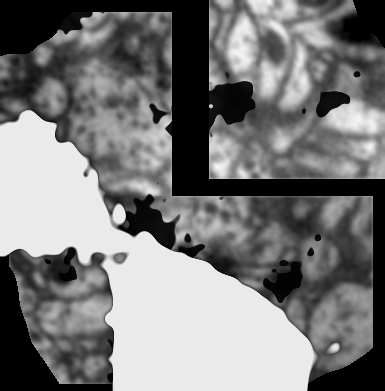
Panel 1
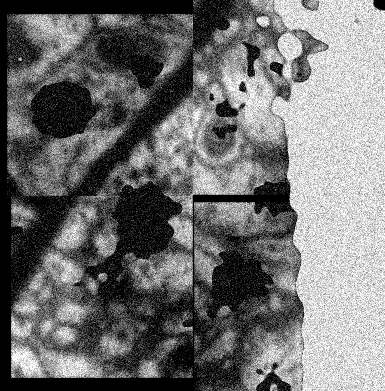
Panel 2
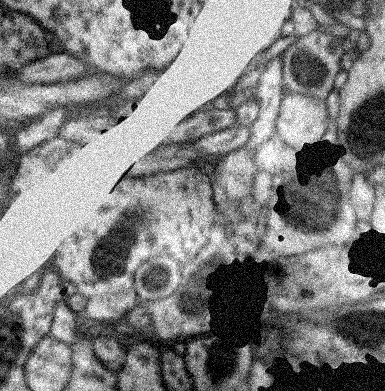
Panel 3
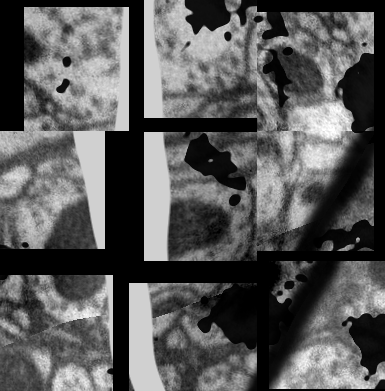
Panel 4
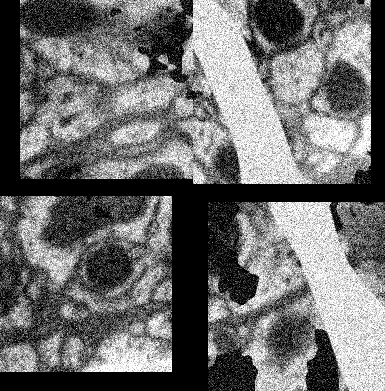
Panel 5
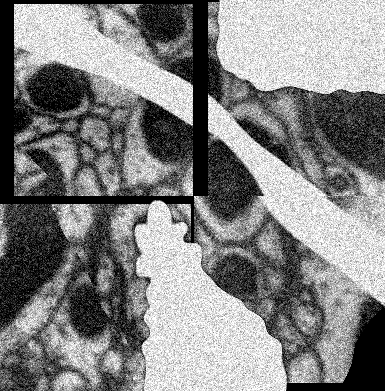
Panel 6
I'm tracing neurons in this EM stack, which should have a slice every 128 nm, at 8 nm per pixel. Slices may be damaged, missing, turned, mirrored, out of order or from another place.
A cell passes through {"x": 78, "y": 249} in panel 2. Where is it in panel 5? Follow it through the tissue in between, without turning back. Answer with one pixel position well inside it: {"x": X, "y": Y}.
{"x": 293, "y": 76}

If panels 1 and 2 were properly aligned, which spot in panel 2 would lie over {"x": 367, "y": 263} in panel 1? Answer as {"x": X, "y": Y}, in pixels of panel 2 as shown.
{"x": 157, "y": 43}

